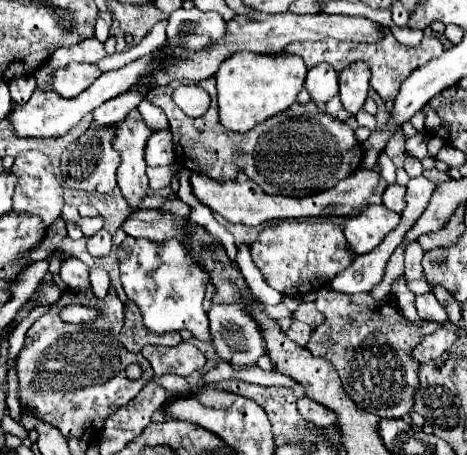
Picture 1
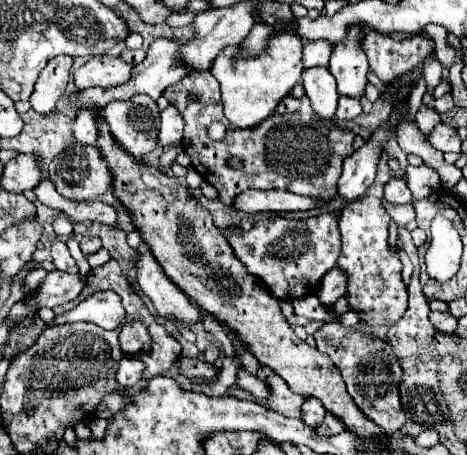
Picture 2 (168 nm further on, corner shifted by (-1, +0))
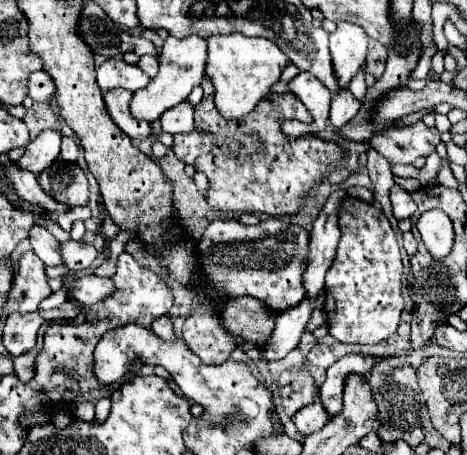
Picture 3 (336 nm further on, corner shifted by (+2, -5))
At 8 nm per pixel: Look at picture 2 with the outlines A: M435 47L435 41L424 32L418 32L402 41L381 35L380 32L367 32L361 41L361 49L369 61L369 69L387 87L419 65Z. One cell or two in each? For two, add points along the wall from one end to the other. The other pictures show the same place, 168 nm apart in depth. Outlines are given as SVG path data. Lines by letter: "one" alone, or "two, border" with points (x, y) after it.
A: one

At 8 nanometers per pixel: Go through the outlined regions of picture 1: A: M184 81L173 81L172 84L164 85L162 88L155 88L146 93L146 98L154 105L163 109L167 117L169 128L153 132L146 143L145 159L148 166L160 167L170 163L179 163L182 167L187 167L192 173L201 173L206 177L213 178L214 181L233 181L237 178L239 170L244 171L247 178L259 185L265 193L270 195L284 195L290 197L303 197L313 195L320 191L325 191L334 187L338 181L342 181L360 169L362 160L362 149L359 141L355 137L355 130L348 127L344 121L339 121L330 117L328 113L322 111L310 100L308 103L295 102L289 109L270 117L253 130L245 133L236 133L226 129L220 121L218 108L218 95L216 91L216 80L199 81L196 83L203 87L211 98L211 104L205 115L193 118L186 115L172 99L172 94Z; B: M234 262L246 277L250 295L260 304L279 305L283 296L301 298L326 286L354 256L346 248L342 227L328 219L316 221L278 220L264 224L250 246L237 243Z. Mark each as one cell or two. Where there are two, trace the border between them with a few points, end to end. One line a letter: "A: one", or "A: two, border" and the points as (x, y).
A: two, border (170, 129), (172, 145), (175, 161)
B: two, border (250, 246), (249, 252), (252, 263), (260, 272), (263, 280), (282, 296)

